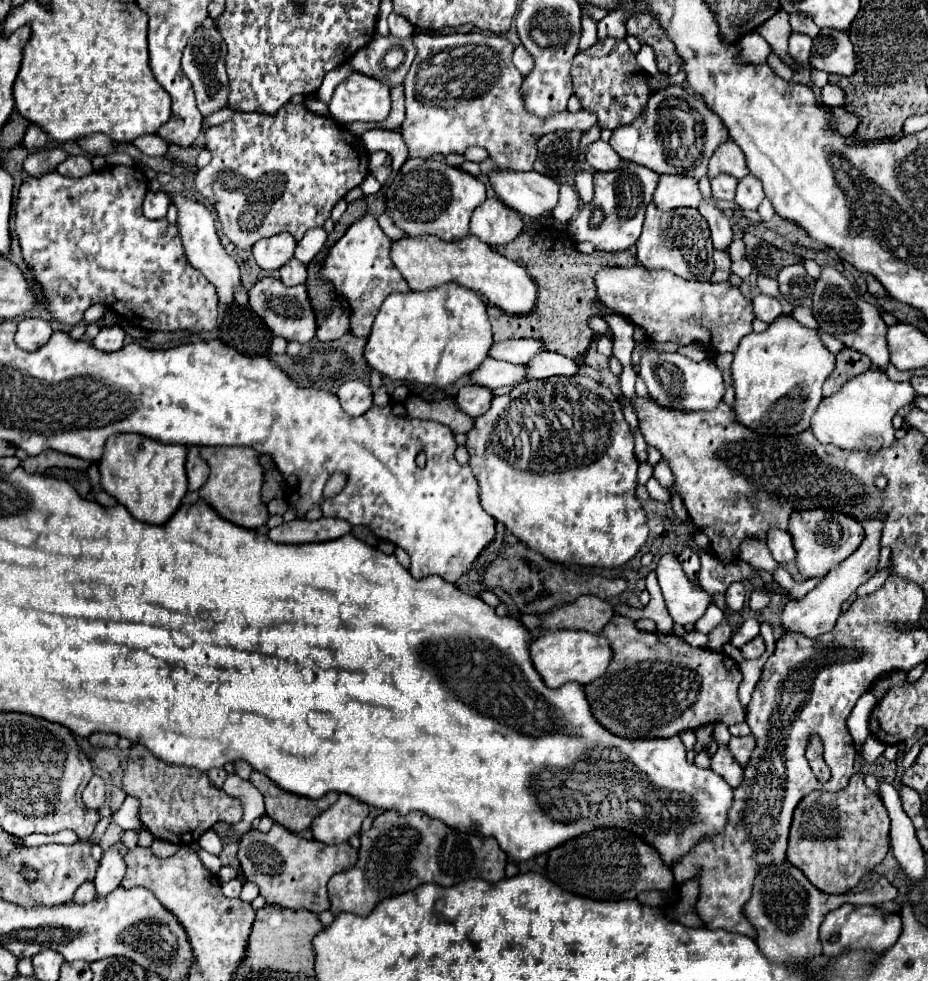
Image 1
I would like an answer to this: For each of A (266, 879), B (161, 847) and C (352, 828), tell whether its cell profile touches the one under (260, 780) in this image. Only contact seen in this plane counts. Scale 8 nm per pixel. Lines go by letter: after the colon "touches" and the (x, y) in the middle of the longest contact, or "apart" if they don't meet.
A: touches (286, 828)
B: apart
C: touches (323, 810)

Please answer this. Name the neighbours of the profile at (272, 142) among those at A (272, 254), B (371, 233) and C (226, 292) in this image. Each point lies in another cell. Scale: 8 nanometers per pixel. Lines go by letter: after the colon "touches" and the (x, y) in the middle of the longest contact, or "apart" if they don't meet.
A: touches (275, 235)
B: apart
C: touches (214, 214)

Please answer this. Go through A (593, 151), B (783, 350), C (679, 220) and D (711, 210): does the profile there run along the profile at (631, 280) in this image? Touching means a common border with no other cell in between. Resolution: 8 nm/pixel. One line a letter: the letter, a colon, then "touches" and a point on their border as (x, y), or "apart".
A: apart
B: touches (741, 339)
C: touches (673, 273)
D: apart

